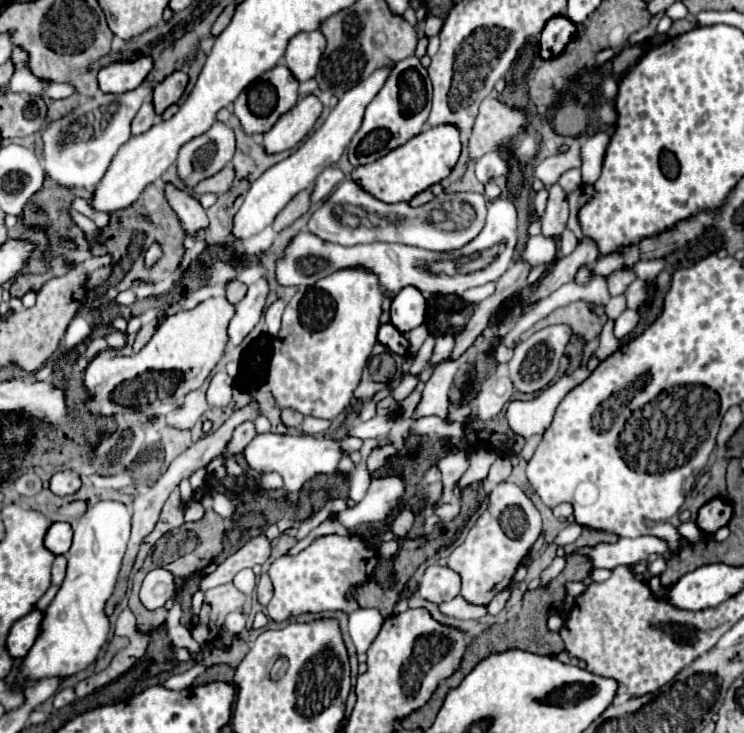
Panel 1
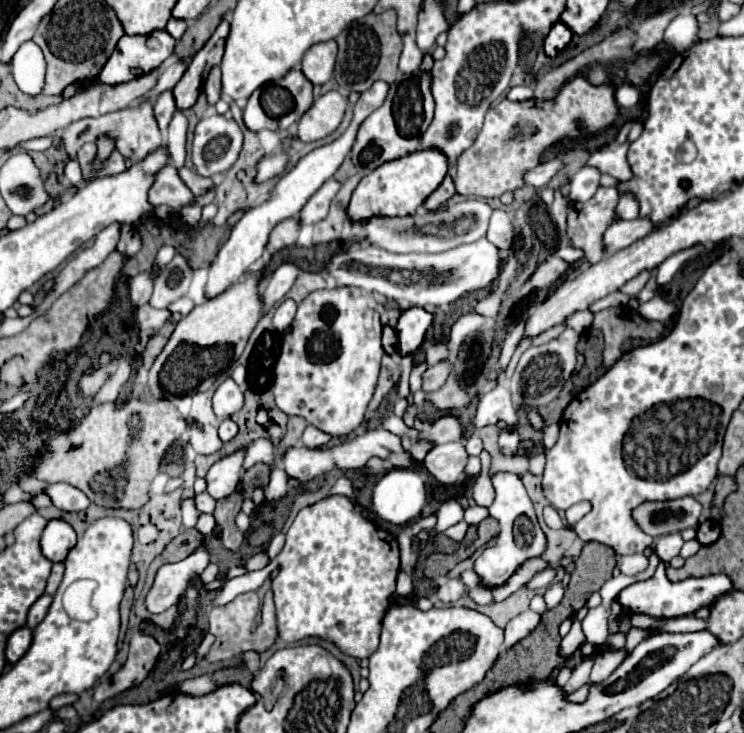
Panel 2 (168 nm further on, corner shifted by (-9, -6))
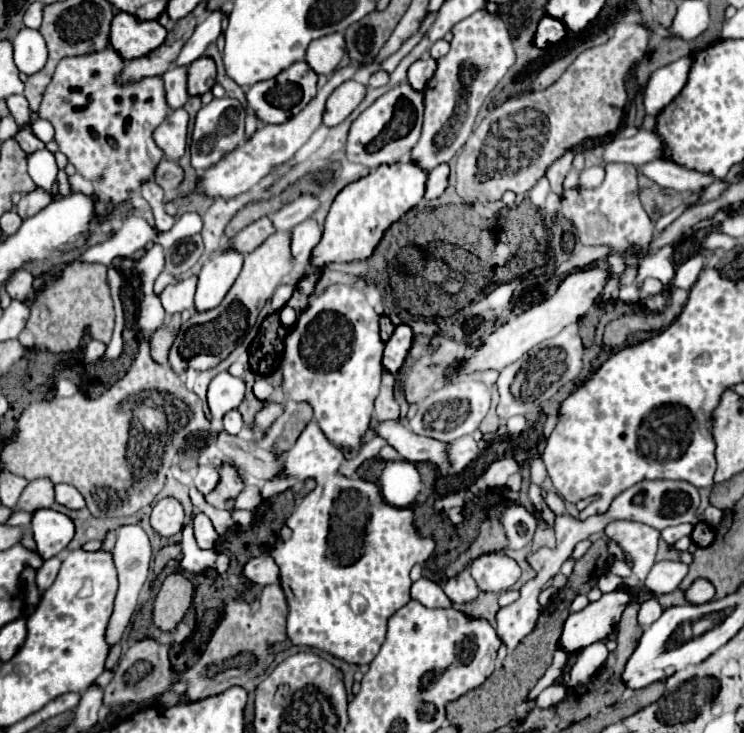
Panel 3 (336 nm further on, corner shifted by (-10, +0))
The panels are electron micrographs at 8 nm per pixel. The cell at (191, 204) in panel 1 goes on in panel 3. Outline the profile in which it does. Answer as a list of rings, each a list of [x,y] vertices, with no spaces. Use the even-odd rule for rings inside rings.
[[[107,46],[105,50],[91,52],[85,56],[67,56],[57,64],[57,70],[45,88],[41,106],[37,116],[49,120],[55,128],[55,142],[59,150],[67,156],[67,160],[77,168],[77,172],[95,182],[97,190],[111,200],[113,204],[121,204],[131,190],[139,190],[141,182],[151,180],[151,174],[163,152],[155,146],[151,134],[169,114],[169,104],[165,100],[165,86],[161,76],[147,76],[139,82],[121,84],[117,78],[123,72],[127,60],[121,54]]]

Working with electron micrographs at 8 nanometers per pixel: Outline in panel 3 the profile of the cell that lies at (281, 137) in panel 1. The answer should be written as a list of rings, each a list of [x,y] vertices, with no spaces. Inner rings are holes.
[[[355,80],[343,82],[327,100],[327,108],[323,114],[323,124],[325,126],[337,126],[341,124],[365,98],[365,84],[359,84]]]

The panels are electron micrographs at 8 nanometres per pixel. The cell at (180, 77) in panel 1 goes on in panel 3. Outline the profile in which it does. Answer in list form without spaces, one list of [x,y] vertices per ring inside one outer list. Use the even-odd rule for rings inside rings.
[[[197,58],[189,66],[187,90],[191,96],[201,96],[209,92],[215,84],[215,62],[211,58]]]

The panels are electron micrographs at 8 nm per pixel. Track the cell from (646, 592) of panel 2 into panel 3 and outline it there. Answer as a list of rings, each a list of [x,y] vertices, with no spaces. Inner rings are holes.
[[[613,590],[613,592],[609,592],[609,594],[603,594],[599,600],[589,602],[583,610],[579,610],[579,612],[575,612],[575,614],[571,614],[571,616],[567,618],[567,622],[565,622],[565,626],[563,626],[563,634],[561,634],[561,638],[559,638],[559,648],[561,648],[563,652],[567,652],[567,654],[573,656],[573,654],[577,654],[579,650],[587,648],[589,644],[607,638],[607,636],[613,632],[615,624],[619,622],[621,612],[625,610],[627,602],[631,602],[631,600],[635,600],[635,598],[639,598],[639,602],[643,602],[643,600],[651,598],[651,594],[649,594],[649,592],[641,592],[641,590]]]

